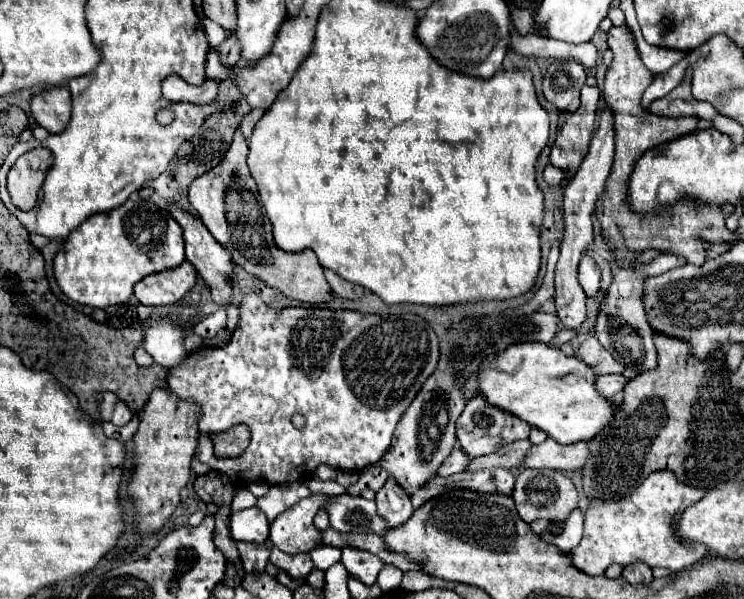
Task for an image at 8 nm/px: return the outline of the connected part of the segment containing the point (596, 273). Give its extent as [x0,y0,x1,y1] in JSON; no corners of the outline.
[579,255,601,297]

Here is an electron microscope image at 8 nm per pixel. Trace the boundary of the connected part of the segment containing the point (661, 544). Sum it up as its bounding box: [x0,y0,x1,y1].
[571,471,709,575]

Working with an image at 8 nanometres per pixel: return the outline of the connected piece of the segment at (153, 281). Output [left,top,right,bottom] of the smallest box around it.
[135,261,195,305]

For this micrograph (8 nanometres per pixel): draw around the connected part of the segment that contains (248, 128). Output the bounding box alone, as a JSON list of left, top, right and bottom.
[241,109,265,139]

